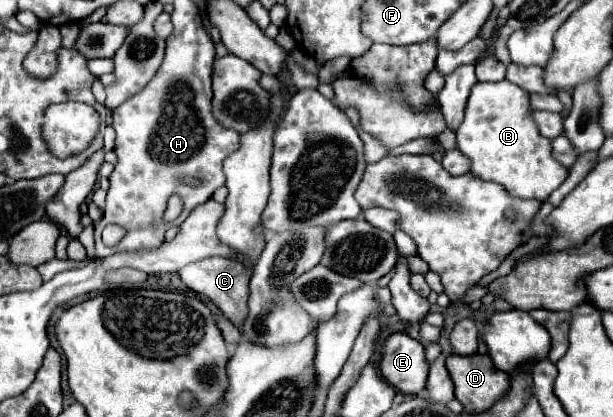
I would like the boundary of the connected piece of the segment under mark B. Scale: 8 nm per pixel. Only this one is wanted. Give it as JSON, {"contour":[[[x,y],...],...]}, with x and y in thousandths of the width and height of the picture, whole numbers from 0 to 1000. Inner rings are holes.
{"contour":[[[829,189],[812,199],[777,199],[760,252],[760,281],[744,314],[747,357],[770,386],[770,415],[790,434],[812,439],[829,468],[891,482],[927,424],[927,405],[900,376],[900,338],[884,329],[868,285],[865,228]]]}

